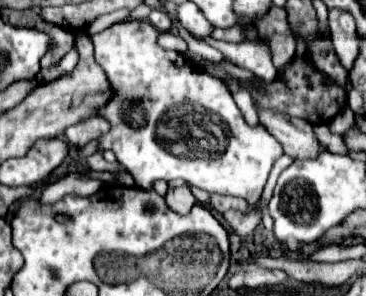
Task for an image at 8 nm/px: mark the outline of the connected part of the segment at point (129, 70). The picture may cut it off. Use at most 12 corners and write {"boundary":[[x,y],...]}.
{"boundary":[[154,26],[92,36],[138,188],[262,196],[280,142]]}

